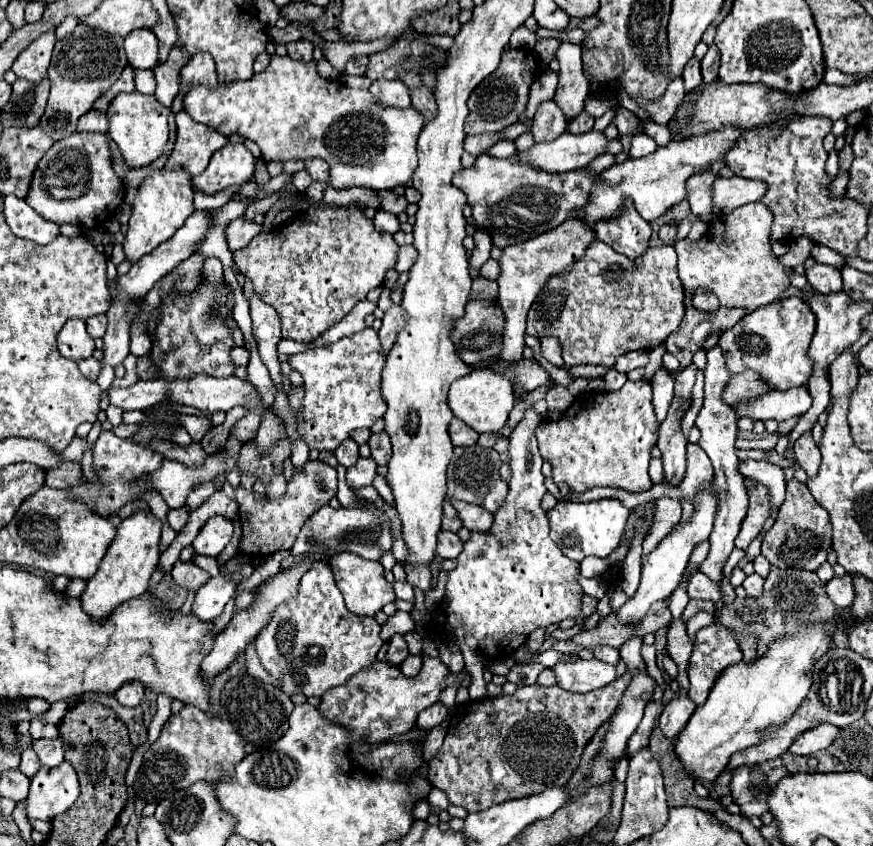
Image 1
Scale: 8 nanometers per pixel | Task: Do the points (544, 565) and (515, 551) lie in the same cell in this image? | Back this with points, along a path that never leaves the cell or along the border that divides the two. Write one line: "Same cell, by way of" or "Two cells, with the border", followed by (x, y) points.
Same cell, by way of (530, 561)

